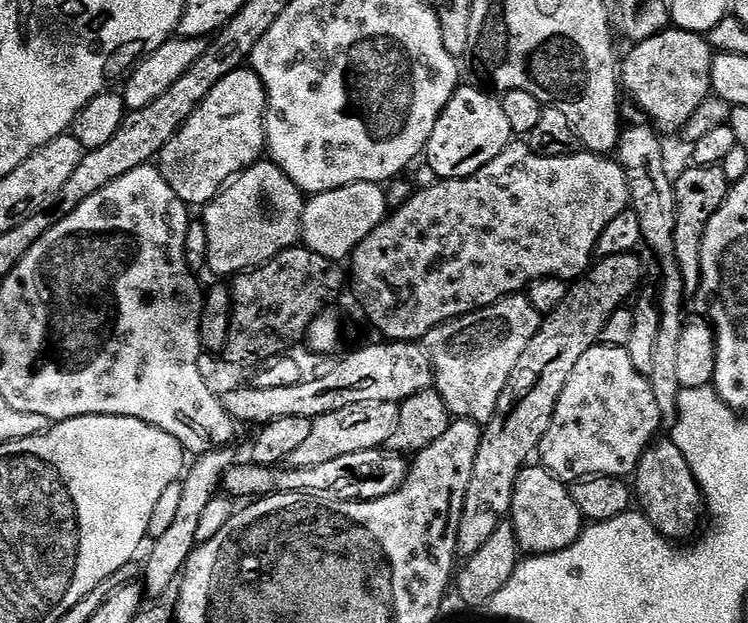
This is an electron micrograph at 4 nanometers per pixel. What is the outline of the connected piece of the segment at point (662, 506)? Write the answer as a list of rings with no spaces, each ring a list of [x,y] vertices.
[[[671,438],[657,439],[642,454],[634,473],[634,500],[639,511],[654,526],[654,530],[673,542],[691,541],[697,535],[700,515],[703,517],[706,512],[700,483],[690,470],[690,462],[686,462],[686,454],[678,450]]]

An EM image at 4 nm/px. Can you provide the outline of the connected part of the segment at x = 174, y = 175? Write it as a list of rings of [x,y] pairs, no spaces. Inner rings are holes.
[[[251,67],[226,74],[226,78],[206,94],[206,102],[194,110],[182,130],[160,151],[158,167],[166,182],[170,182],[170,190],[189,206],[211,202],[221,188],[265,155],[267,114],[268,91]]]

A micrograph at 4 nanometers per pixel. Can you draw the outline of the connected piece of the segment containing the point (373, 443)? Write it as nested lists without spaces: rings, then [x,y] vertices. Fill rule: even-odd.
[[[374,402],[346,410],[334,410],[334,414],[322,414],[312,421],[310,435],[302,441],[299,450],[294,450],[294,454],[290,454],[286,462],[287,467],[322,466],[322,462],[343,458],[346,454],[358,454],[358,450],[384,448],[388,439],[392,437],[398,421],[400,421],[400,404],[390,402]]]

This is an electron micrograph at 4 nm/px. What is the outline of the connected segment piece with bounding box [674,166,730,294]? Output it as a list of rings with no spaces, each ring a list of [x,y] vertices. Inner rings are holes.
[[[688,166],[681,176],[674,180],[676,201],[678,202],[678,223],[674,225],[674,250],[678,258],[678,266],[682,270],[684,291],[688,294],[699,293],[700,275],[702,274],[702,238],[706,234],[706,226],[714,214],[726,202],[730,187],[726,174],[717,166]]]

